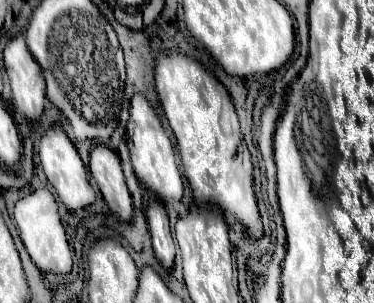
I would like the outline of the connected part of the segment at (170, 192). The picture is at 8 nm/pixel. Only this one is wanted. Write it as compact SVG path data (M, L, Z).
M140 93L132 97L126 135L128 135L128 149L130 149L132 167L136 171L136 177L144 183L144 187L148 191L156 193L156 197L162 203L180 201L184 187L182 187L182 177L180 177L178 165L176 165L176 155L174 155L172 141L166 135L166 131L162 129L162 123L158 119L156 111L150 107L150 103L146 101L146 97L140 95Z

